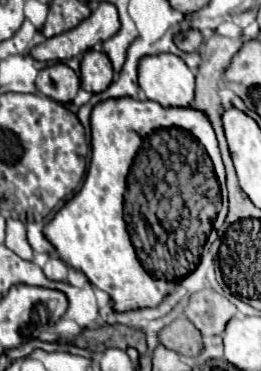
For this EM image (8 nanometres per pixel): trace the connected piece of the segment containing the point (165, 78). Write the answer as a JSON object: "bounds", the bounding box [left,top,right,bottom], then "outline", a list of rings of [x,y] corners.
{"bounds":[139,55,195,107],"outline":[[[153,55],[139,63],[139,87],[161,107],[189,107],[195,99],[195,75],[177,55]]]}

